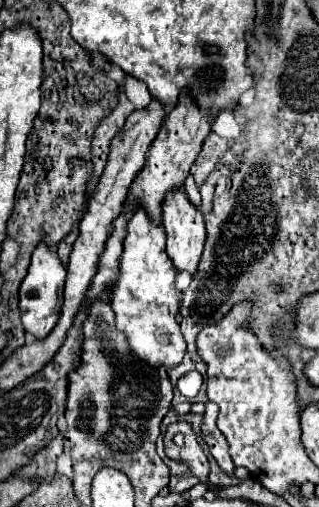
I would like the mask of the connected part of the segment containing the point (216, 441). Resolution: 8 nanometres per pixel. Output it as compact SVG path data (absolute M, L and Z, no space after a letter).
M207 401L207 409L205 409L205 421L203 421L203 433L205 433L205 441L207 441L207 445L211 447L211 455L215 457L215 461L219 463L219 467L225 471L225 473L229 473L229 475L233 475L235 473L235 463L231 461L231 455L229 455L229 445L227 445L227 439L225 439L225 435L217 429L217 425L215 425L215 421L217 421L217 413L219 413L219 409L217 409L217 405L215 403L211 403L211 401Z

